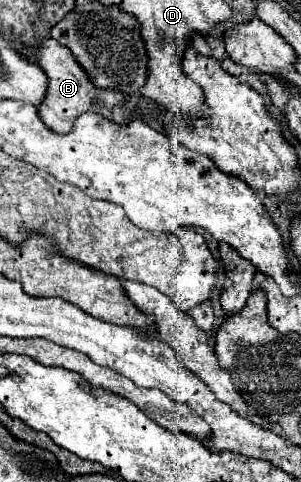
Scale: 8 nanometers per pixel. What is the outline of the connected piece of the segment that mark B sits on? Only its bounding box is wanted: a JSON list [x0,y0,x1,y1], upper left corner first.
[38,38,140,134]

